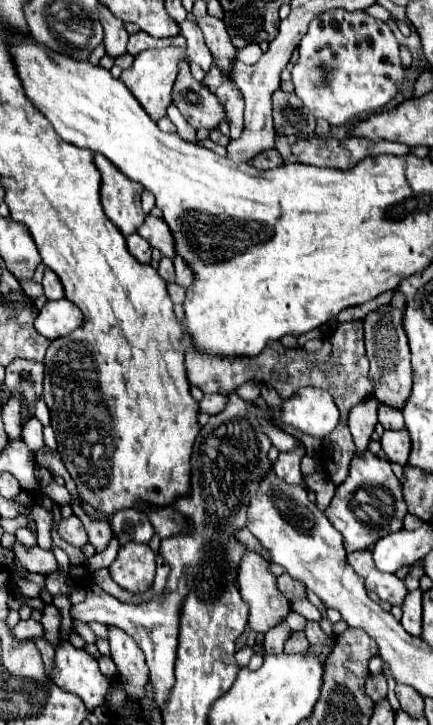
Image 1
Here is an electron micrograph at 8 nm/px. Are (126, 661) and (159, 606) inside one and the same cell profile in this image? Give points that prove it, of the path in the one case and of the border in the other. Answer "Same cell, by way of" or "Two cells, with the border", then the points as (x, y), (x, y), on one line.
Two cells, with the border (116, 626), (125, 630), (127, 634), (130, 634), (135, 639), (136, 645), (139, 645), (146, 658), (150, 676)

